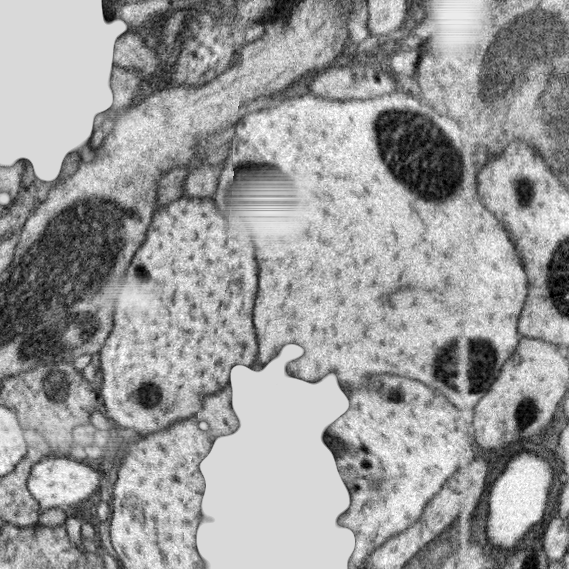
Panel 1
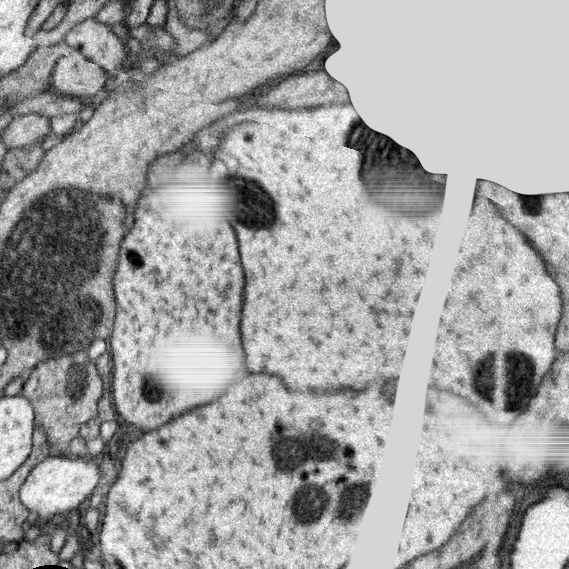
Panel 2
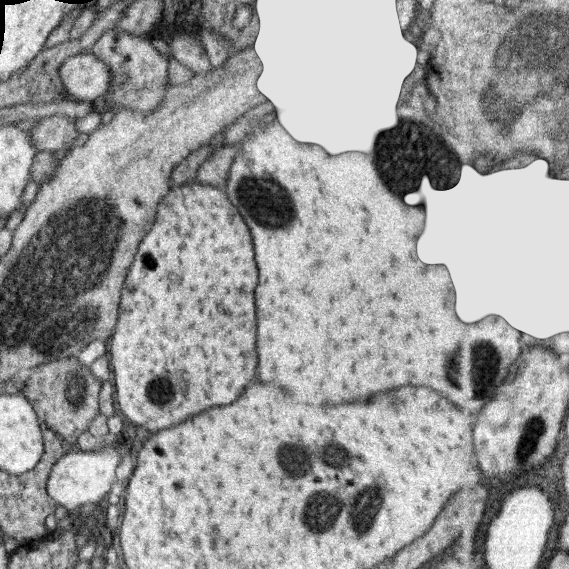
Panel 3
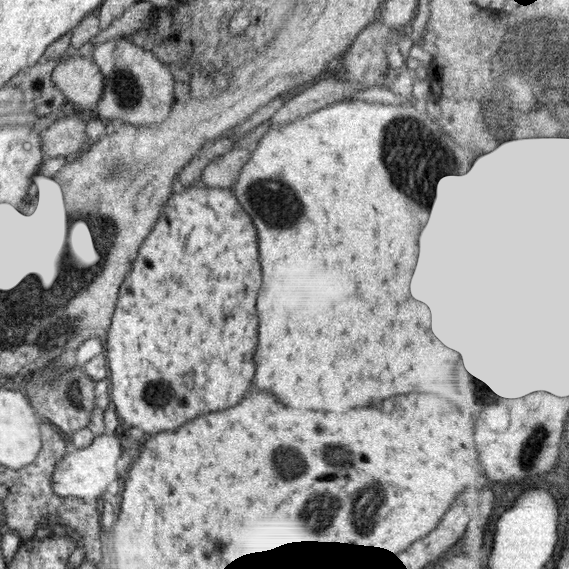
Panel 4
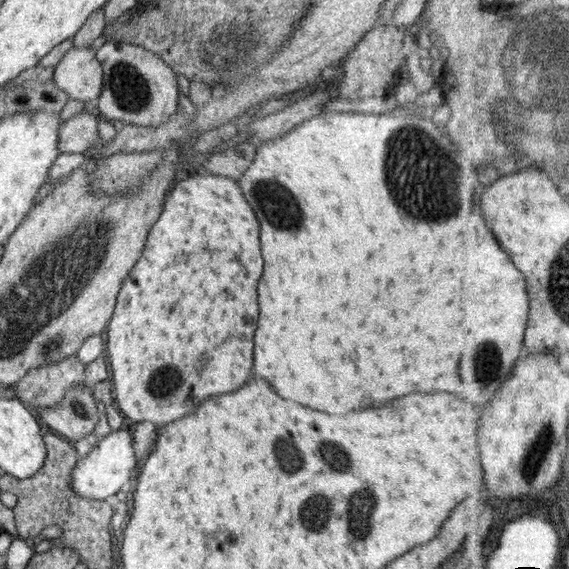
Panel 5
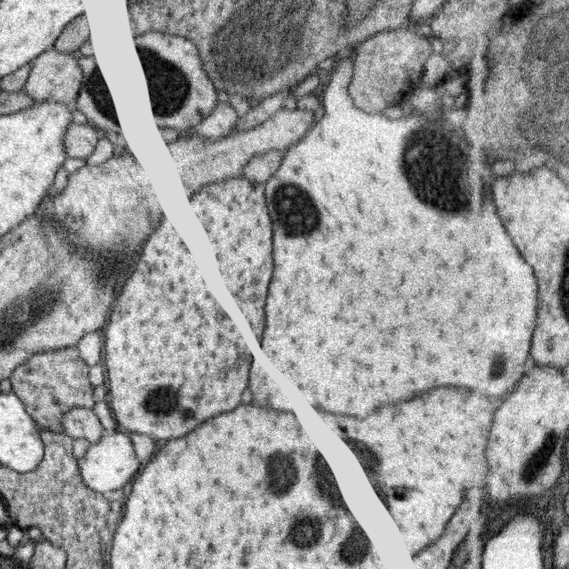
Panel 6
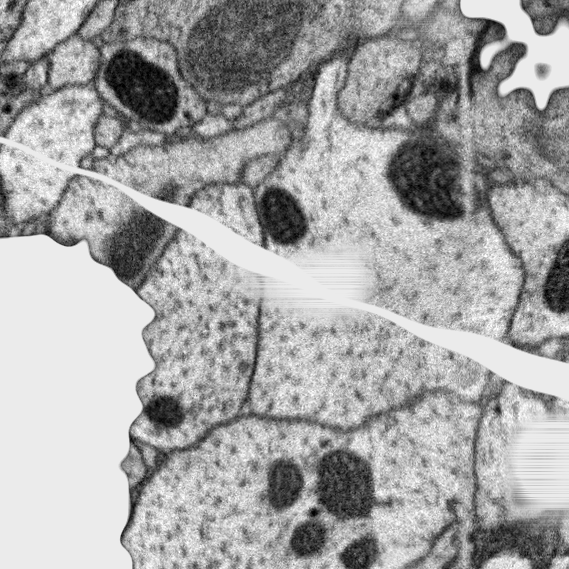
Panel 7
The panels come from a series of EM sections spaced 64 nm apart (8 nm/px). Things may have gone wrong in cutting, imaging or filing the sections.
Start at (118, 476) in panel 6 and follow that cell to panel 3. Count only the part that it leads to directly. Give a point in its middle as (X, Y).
(82, 477)

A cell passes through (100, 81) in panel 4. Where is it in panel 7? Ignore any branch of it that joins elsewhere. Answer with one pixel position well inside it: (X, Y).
(76, 61)

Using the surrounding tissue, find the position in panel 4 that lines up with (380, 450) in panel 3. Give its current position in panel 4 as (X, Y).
(382, 449)

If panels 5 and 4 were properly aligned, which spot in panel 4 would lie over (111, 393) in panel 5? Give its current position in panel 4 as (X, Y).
(109, 393)

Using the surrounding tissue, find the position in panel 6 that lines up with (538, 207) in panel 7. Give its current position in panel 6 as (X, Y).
(540, 203)

